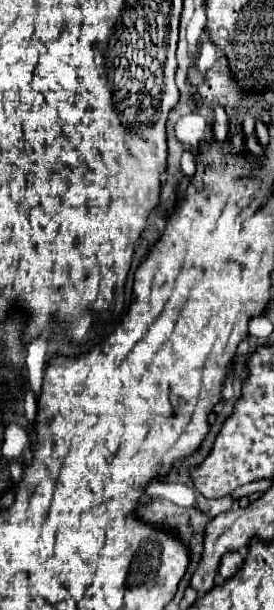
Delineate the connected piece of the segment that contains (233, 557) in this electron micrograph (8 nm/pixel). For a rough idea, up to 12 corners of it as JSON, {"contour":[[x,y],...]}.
{"contour":[[238,551],[224,555],[220,569],[222,579],[232,577],[240,569],[242,555]]}

